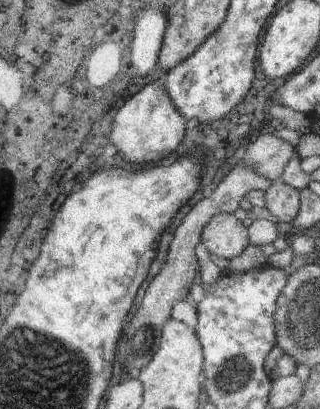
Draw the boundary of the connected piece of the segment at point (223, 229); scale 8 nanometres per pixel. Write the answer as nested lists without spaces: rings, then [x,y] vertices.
[[[218,213],[203,228],[200,243],[210,254],[231,259],[250,244],[249,232],[234,213]]]

